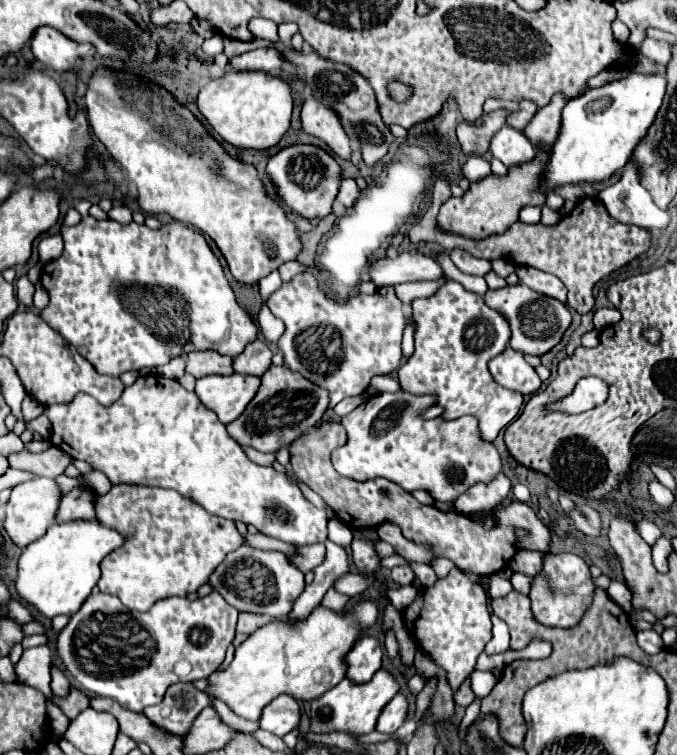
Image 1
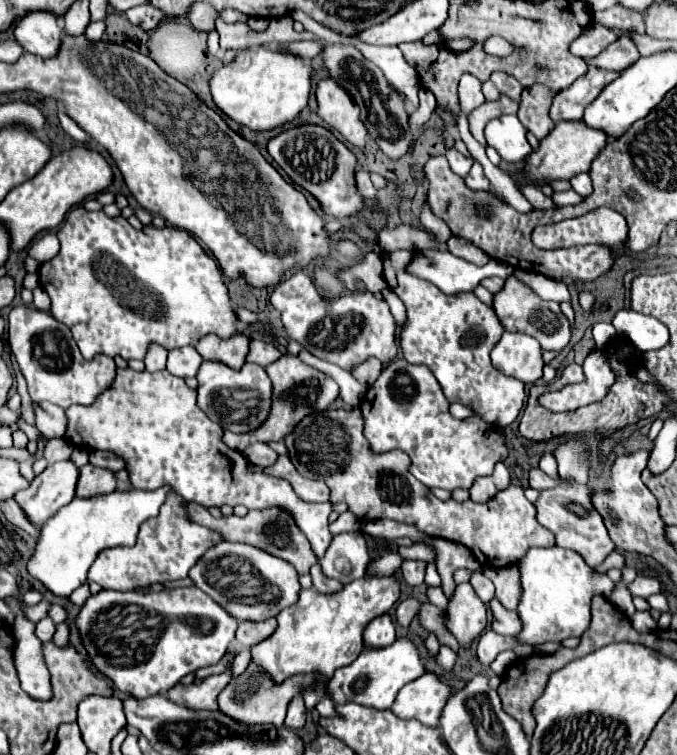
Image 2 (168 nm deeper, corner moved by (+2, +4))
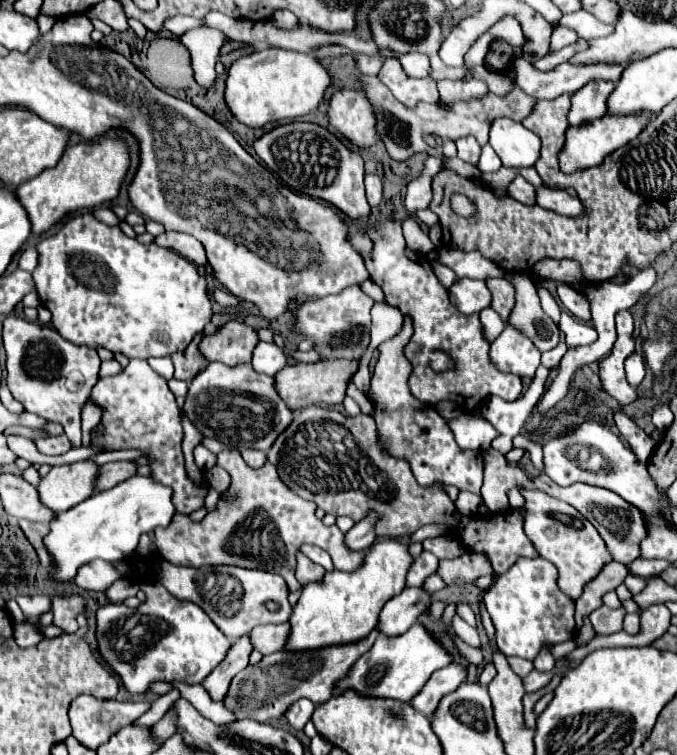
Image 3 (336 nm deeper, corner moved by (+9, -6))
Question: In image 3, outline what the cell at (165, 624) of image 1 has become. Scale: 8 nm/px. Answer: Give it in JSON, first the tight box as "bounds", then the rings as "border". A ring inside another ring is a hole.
{"bounds":[97,579,231,693],"border":[[[155,579],[143,581],[141,591],[145,591],[147,599],[137,609],[131,609],[123,603],[109,603],[105,607],[99,607],[99,611],[97,611],[99,653],[109,663],[109,667],[121,677],[123,685],[131,693],[147,691],[149,683],[153,683],[153,681],[201,683],[215,669],[215,665],[219,661],[223,661],[231,643],[215,627],[215,623],[207,617],[207,613],[199,605],[177,599],[175,595],[167,593],[167,589],[163,589],[163,585],[159,585],[159,581],[155,581]]]}

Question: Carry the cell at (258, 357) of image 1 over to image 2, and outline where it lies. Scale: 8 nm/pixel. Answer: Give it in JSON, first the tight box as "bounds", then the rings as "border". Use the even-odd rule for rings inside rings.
{"bounds":[246,339,282,367],"border":[[[252,339],[250,341],[250,351],[246,355],[246,363],[258,363],[262,367],[274,363],[282,353],[270,343],[270,341],[260,341],[260,339]]]}

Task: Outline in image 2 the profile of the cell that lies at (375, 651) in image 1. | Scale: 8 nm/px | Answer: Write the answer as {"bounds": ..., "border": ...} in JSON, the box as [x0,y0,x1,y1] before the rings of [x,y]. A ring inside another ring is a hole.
{"bounds":[364,615,396,647],"border":[[[390,615],[370,621],[364,631],[364,647],[388,647],[396,641],[396,625]]]}

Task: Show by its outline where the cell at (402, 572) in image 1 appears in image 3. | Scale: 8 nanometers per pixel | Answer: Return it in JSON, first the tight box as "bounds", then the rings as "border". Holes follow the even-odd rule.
{"bounds":[407,551,439,587],"border":[[[423,551],[423,553],[415,559],[415,563],[411,565],[411,569],[409,569],[409,573],[407,573],[407,585],[409,585],[409,587],[413,587],[413,585],[423,585],[423,581],[425,581],[431,573],[435,573],[437,567],[439,567],[439,559],[437,559],[433,553]]]}

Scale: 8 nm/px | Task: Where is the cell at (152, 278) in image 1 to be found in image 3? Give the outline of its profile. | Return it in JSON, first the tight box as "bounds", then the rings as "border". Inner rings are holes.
{"bounds":[33,211,211,359],"border":[[[83,211],[79,215],[75,215],[73,219],[69,219],[67,223],[63,223],[57,231],[53,231],[51,235],[43,237],[39,243],[37,243],[37,253],[39,253],[39,263],[33,271],[33,281],[35,281],[35,287],[37,287],[37,293],[41,297],[41,303],[53,313],[53,327],[59,331],[61,337],[67,337],[71,343],[75,345],[89,345],[89,347],[97,347],[97,345],[103,345],[107,347],[109,351],[113,353],[125,353],[127,357],[135,359],[149,359],[149,357],[167,357],[171,353],[177,353],[177,351],[185,351],[185,347],[189,345],[189,341],[195,337],[195,333],[203,331],[205,325],[211,321],[211,301],[207,297],[207,283],[205,283],[205,277],[201,277],[197,273],[197,267],[187,261],[185,257],[177,255],[175,251],[171,249],[165,249],[165,247],[159,247],[159,245],[143,245],[139,243],[137,239],[129,239],[119,227],[109,227],[105,223],[101,223],[99,219],[95,219],[93,213],[89,211]]]}

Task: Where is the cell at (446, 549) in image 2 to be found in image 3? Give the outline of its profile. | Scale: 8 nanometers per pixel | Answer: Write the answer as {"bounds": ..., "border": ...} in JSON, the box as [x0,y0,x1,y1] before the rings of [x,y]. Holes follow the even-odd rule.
{"bounds":[452,614,481,649],"border":[[[457,614],[452,618],[452,626],[455,633],[468,645],[480,649],[481,642],[477,630],[467,624]]]}

